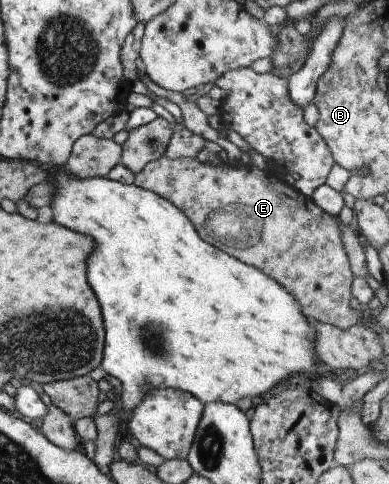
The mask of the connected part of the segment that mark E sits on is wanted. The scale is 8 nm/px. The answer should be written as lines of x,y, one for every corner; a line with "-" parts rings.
162,156
158,160
148,162
135,174
133,185
149,190
173,204
190,220
198,236
206,243
229,256
236,257
240,262
258,268
260,272
276,281
292,298
296,298
300,312
307,320
331,324
342,330
354,325
372,326
359,315
359,311
349,306
350,285
354,276
346,252
342,248
336,218
316,206
311,197
288,187
270,172
246,166
216,166
198,162
195,158
172,160

